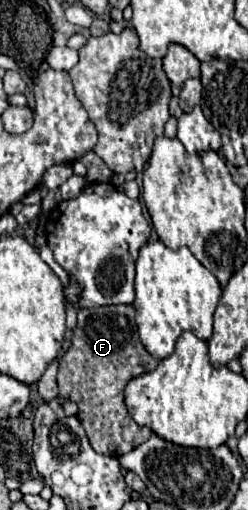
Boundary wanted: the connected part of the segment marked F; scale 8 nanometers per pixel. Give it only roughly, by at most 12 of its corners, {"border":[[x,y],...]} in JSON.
{"border":[[133,305],[79,309],[57,401],[119,457],[153,435],[123,389],[159,361]]}

